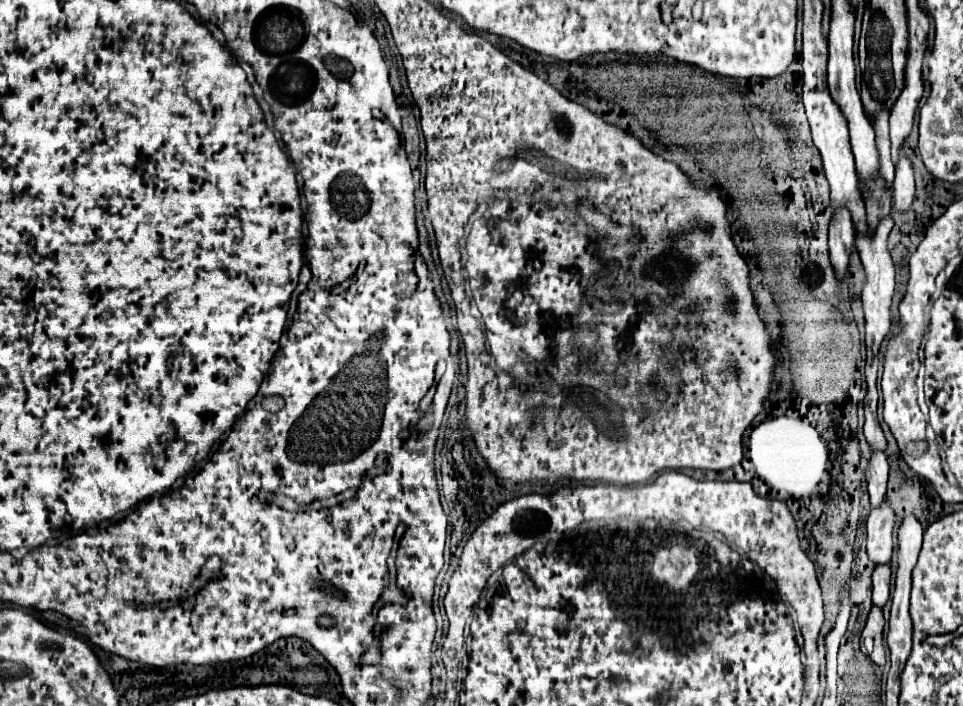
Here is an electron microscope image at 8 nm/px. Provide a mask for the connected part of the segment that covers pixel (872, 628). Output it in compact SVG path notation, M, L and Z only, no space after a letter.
M872 607L870 615L868 615L868 621L866 621L866 627L862 631L860 649L878 667L884 667L884 663L886 663L886 649L884 649L884 641L882 641L882 631L884 631L882 611L878 611L876 607Z

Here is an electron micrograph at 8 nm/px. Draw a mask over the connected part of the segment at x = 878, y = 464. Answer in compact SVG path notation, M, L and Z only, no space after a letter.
M872 453L868 463L868 493L870 493L870 507L880 507L886 499L886 483L888 483L888 459Z

